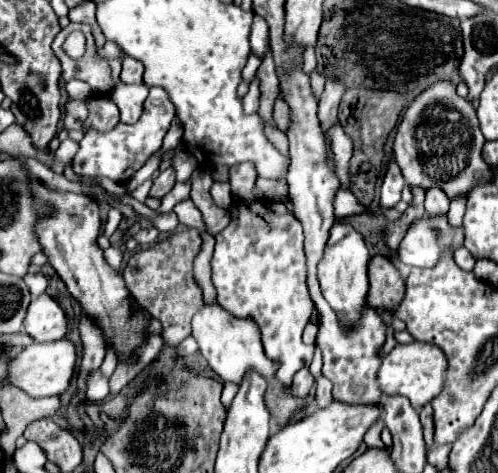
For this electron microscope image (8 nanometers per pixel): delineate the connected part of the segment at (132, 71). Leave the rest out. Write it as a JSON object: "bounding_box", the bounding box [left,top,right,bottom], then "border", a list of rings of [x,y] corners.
{"bounding_box":[121,56,143,84],"border":[[[123,56],[121,58],[121,64],[123,64],[123,70],[121,70],[121,82],[125,84],[141,84],[143,82],[143,64],[137,62],[135,58],[131,56]]]}

